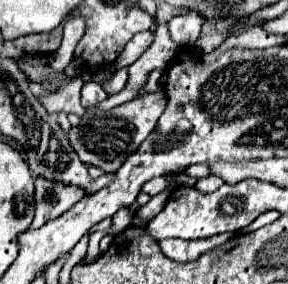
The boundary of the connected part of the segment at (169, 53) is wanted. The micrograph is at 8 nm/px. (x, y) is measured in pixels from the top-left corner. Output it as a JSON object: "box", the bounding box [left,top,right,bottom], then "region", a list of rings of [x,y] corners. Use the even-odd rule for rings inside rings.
{"box":[99,23,179,109],"region":[[[161,23],[155,31],[155,41],[151,43],[151,47],[129,67],[129,79],[127,79],[125,89],[117,95],[107,97],[99,107],[113,109],[121,103],[137,99],[149,73],[153,69],[165,69],[173,61],[177,51],[179,51],[179,45],[175,41],[171,41],[171,35],[167,33],[167,23]]]}

